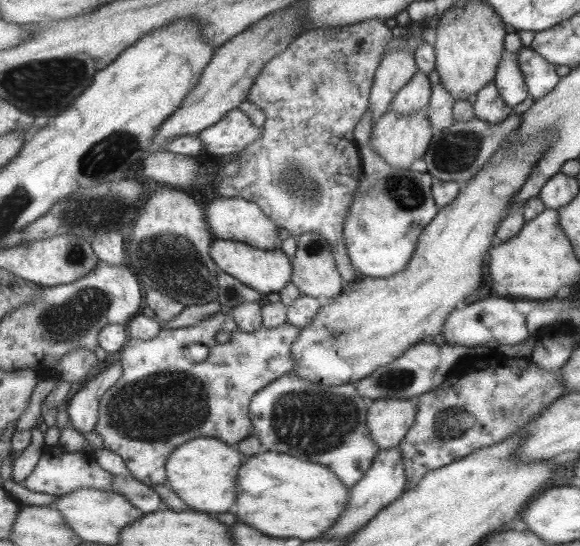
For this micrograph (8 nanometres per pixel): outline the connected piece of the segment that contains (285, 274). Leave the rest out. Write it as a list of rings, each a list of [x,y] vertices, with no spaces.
[[[218,238],[214,242],[212,252],[221,270],[234,275],[249,287],[254,287],[265,295],[269,293],[281,294],[293,283],[294,264],[290,255],[282,248],[263,250],[250,243]]]

